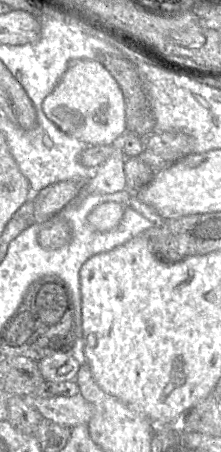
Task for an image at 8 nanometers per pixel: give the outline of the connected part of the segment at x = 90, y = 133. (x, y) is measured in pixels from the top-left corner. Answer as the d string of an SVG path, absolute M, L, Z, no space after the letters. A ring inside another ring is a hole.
M96 60L70 61L54 90L45 98L43 110L59 129L87 145L112 145L127 131L123 92L111 73Z

